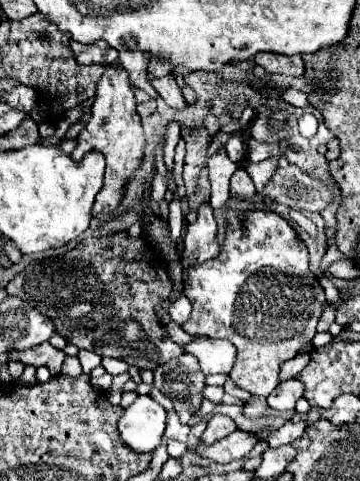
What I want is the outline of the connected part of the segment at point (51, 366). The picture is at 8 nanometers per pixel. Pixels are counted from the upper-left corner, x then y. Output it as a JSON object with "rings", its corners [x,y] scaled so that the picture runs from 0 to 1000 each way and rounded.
{"rings":[[[114,713],[103,721],[86,721],[75,730],[58,730],[64,742],[53,751],[64,751],[69,759],[92,759],[92,763],[131,763],[142,771],[142,780],[164,780],[169,775],[169,759],[181,746],[181,734],[153,726],[142,713]]]}

